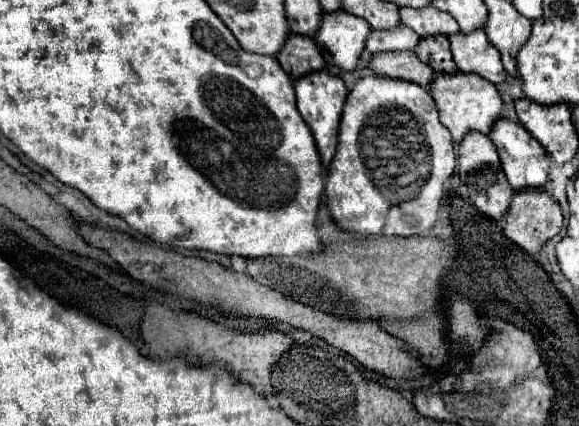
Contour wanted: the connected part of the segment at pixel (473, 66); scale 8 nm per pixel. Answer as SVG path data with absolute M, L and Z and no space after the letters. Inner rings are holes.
M483 30L451 36L449 42L459 72L477 74L493 84L503 84L507 80L507 72L501 64L501 54L487 40Z

